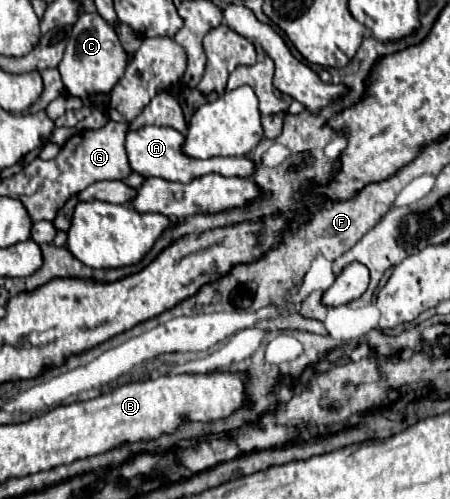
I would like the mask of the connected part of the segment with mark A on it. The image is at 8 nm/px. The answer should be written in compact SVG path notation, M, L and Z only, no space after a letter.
M142 126L138 130L130 130L126 136L126 154L132 172L142 174L144 178L148 176L160 176L164 180L180 180L180 182L190 182L196 176L204 174L222 174L222 176L238 176L238 178L248 178L254 170L254 162L250 162L246 156L242 158L208 158L208 160L194 160L182 154L180 146L184 142L184 136L176 132L174 128L164 128L164 126Z

